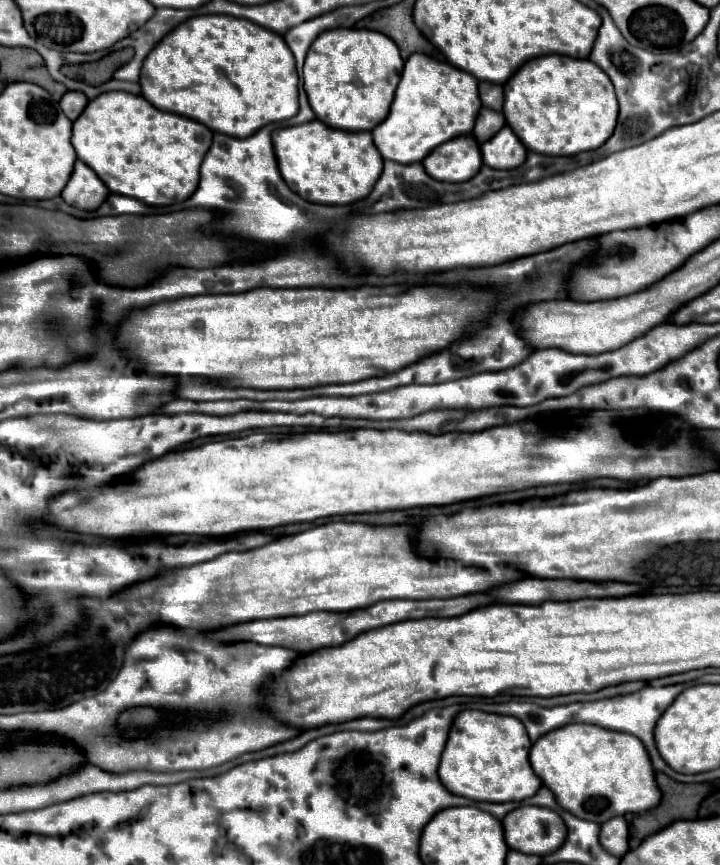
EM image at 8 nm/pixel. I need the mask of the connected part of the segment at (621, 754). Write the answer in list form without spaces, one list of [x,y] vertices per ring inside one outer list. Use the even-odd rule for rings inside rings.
[[[568,724],[544,734],[544,738],[532,744],[530,764],[544,786],[556,794],[556,802],[564,810],[590,822],[602,824],[626,812],[646,812],[660,802],[648,752],[632,734],[604,730],[594,724]],[[562,750],[566,750],[564,756]],[[558,760],[566,772],[558,772]]]

